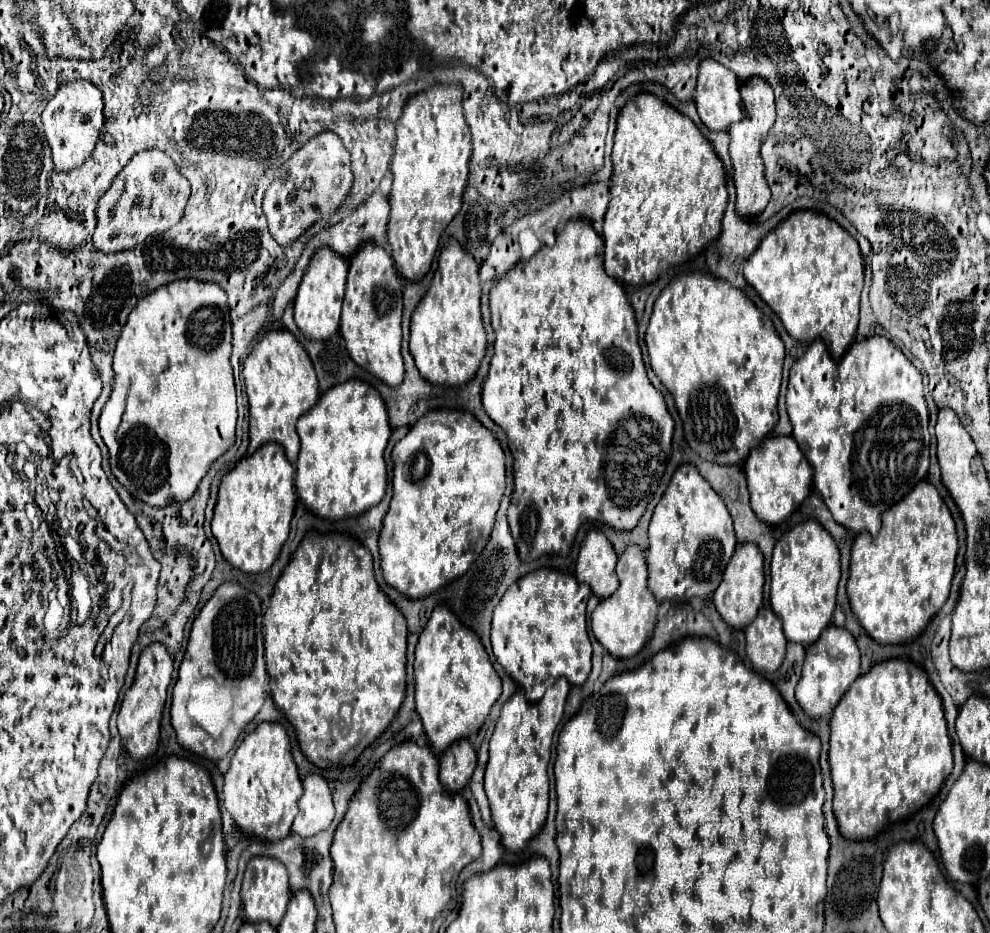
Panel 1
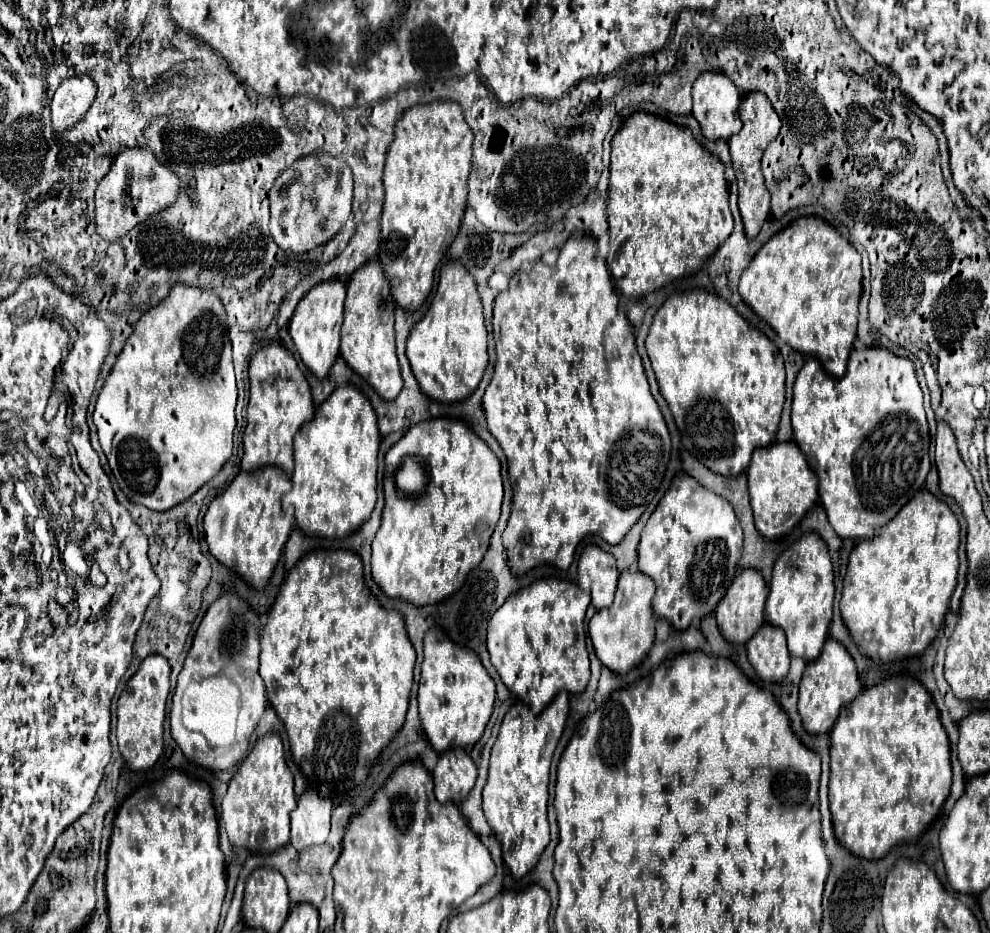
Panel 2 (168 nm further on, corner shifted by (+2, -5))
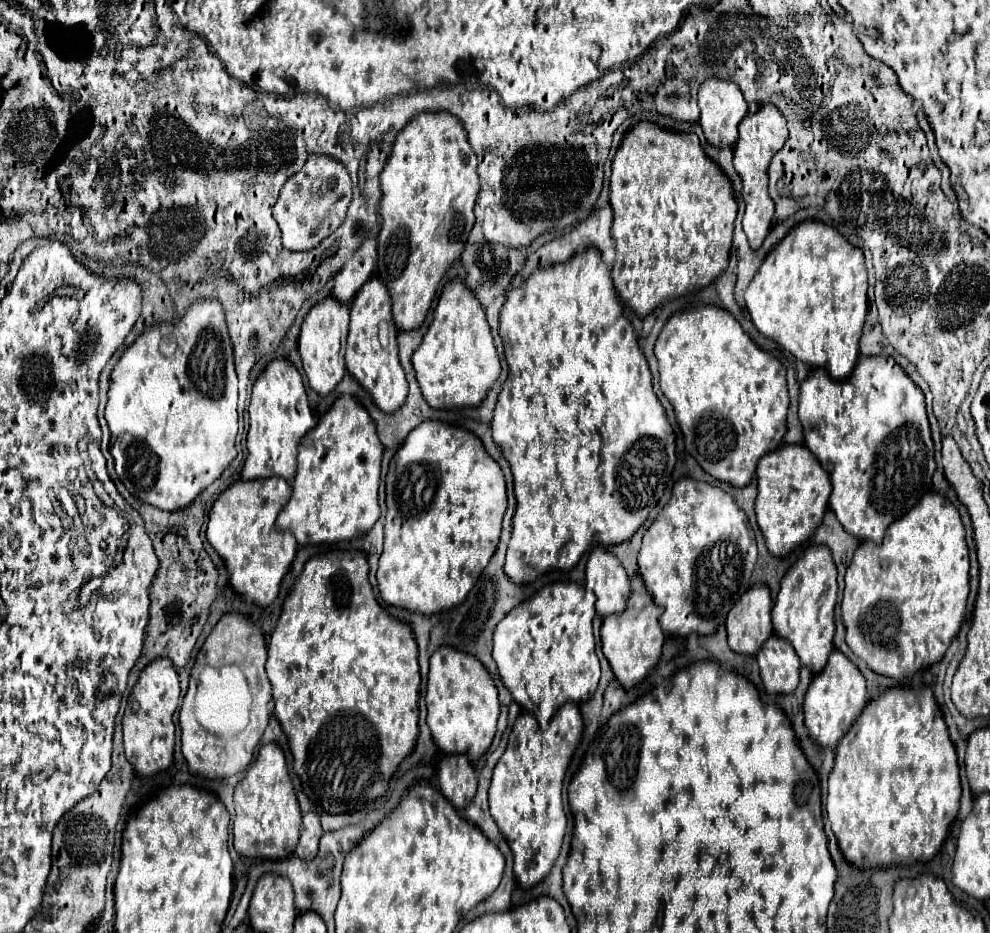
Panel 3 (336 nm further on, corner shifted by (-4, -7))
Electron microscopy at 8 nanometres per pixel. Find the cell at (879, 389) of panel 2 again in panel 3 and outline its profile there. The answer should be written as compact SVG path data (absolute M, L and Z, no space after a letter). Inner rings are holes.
M890 355L862 357L850 379L844 381L830 379L826 371L814 369L800 385L798 419L804 429L804 445L816 455L832 479L830 509L846 533L860 541L870 539L882 543L886 527L906 515L922 495L932 491L936 463L924 393Z

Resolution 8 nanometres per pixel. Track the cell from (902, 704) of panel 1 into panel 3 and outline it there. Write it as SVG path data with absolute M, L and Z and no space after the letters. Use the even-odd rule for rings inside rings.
M896 687L896 689L888 689L884 691L878 699L870 701L864 711L856 717L856 721L852 723L850 731L842 737L842 741L836 747L836 763L834 769L830 773L828 779L828 803L826 803L826 811L828 811L828 821L832 825L832 831L840 843L840 851L846 855L846 859L858 867L890 867L890 865L912 865L914 861L930 861L934 857L934 853L940 849L940 845L946 839L948 827L950 823L956 819L958 813L958 801L962 795L962 787L960 787L960 775L958 775L958 763L956 763L956 751L954 745L948 737L948 729L942 717L942 711L932 695L930 687L920 687L920 689L912 689L912 687Z

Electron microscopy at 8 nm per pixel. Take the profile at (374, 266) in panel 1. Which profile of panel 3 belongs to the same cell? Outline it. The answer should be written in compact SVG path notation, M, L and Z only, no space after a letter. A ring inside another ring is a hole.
M368 279L352 299L346 345L346 367L350 375L374 397L374 403L390 413L402 407L408 395L408 383L398 359L397 328L392 321L392 297L388 287L378 279Z

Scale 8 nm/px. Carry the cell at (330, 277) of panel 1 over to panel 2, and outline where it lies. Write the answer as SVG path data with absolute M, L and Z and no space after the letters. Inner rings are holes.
M322 281L312 287L298 303L288 331L296 345L296 351L302 363L314 377L326 377L328 369L332 369L332 361L338 357L340 345L340 327L342 327L342 305L346 297L346 285L342 281Z

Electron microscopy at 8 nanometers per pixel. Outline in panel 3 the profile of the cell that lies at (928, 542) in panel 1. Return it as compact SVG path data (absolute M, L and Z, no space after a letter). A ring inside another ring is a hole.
M930 491L916 507L886 529L882 545L862 541L856 549L852 563L846 569L842 599L846 643L874 673L892 679L912 677L916 671L938 663L946 653L952 637L960 631L968 591L968 547L964 525L956 507L944 495Z

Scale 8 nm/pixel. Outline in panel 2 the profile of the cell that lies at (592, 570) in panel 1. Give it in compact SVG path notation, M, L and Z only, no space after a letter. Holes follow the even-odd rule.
M588 545L578 561L578 585L592 595L596 609L606 609L614 601L618 583L616 559L596 545Z

